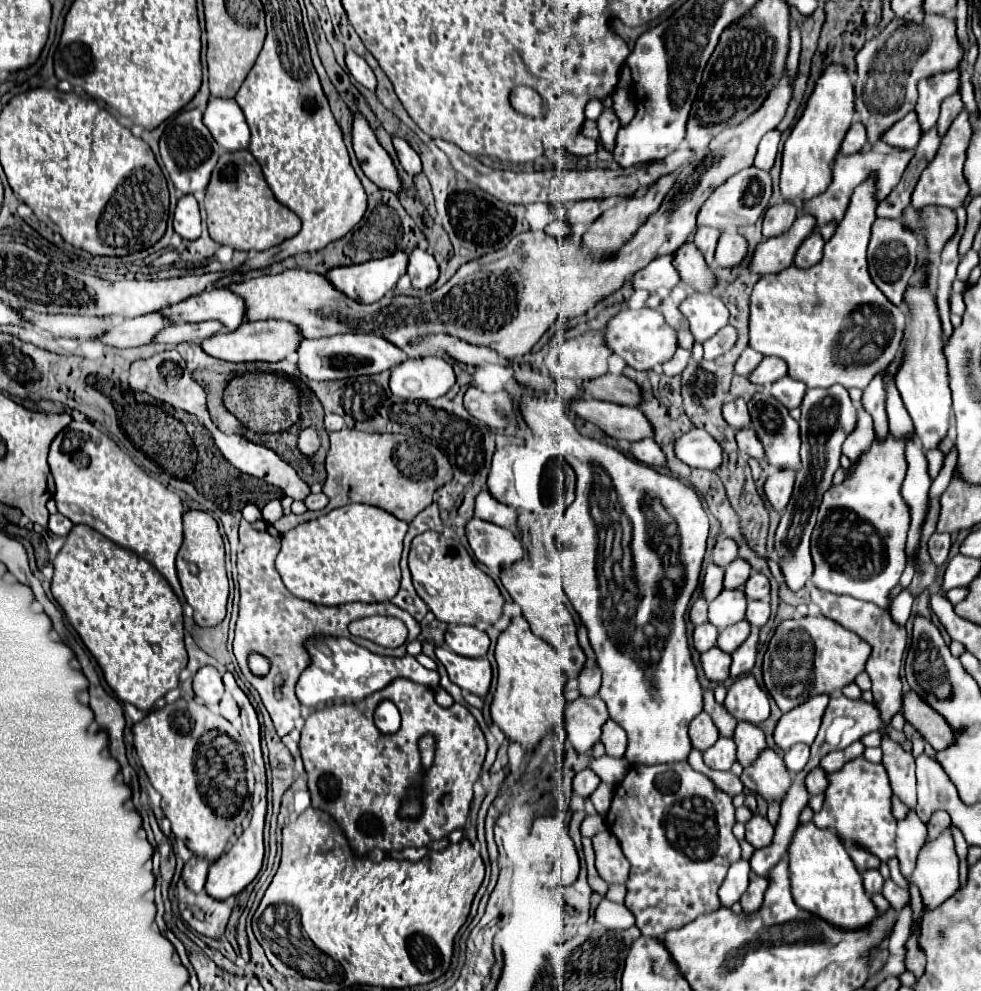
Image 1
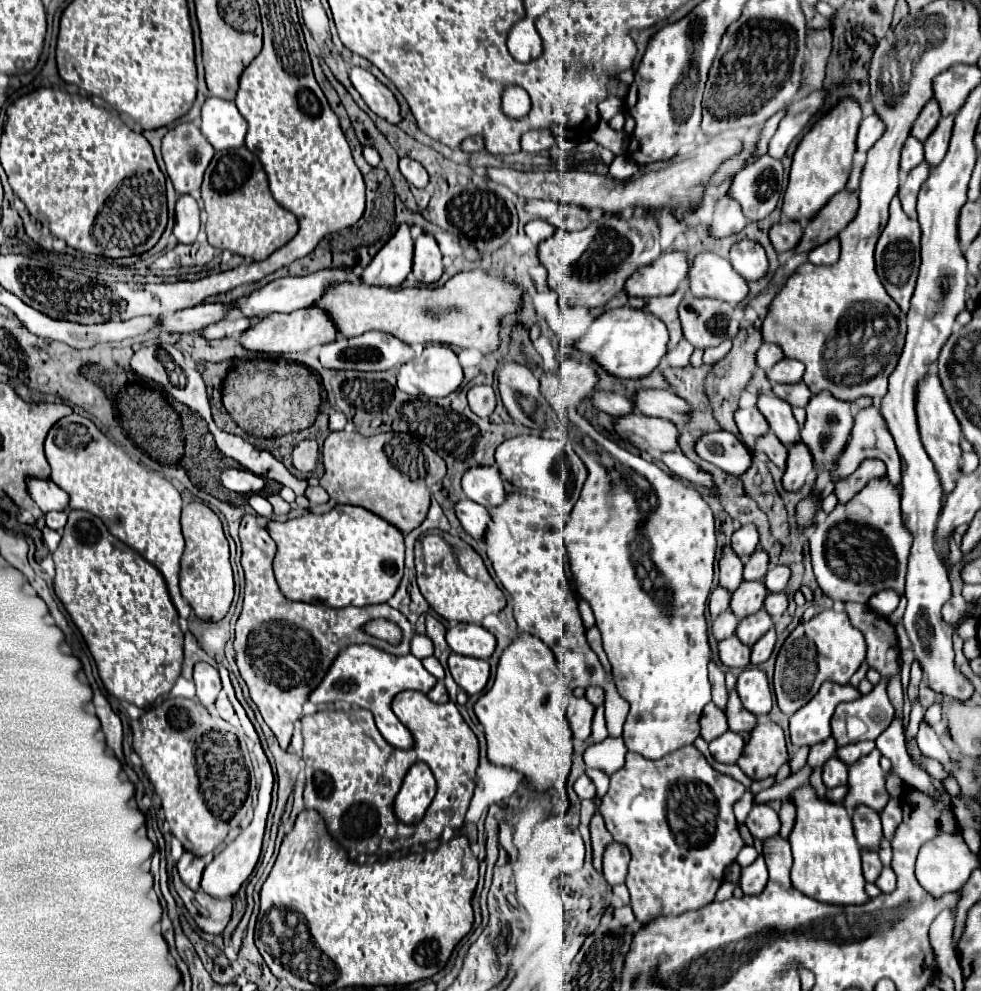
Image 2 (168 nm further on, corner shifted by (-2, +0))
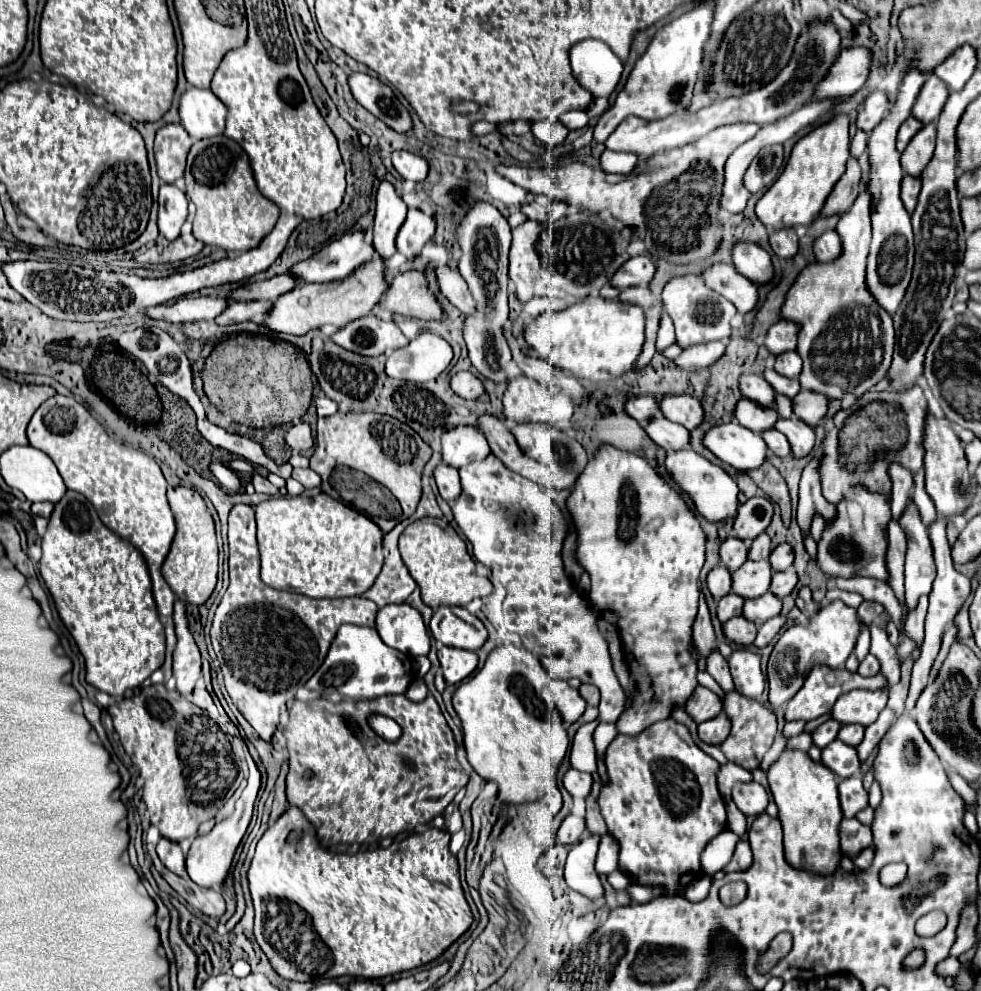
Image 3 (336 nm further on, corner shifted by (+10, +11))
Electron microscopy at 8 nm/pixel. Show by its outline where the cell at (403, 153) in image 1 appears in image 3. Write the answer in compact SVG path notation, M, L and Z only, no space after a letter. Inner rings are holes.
M406 150L394 152L392 154L392 164L394 164L394 168L398 170L398 174L404 180L422 182L426 178L426 174L428 174L428 162L422 156L406 152Z

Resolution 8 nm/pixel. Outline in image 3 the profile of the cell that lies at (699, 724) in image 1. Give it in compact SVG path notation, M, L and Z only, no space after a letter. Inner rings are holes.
M698 686L692 692L692 696L686 700L684 710L700 724L700 722L710 720L710 718L714 718L722 712L722 700L712 690L708 690L704 686Z

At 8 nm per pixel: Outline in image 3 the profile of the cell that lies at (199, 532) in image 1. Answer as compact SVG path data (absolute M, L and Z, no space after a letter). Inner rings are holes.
M170 486L168 504L176 520L176 534L172 540L172 548L162 564L162 576L178 600L200 606L210 598L218 576L218 542L214 532L214 520L202 496L192 488Z

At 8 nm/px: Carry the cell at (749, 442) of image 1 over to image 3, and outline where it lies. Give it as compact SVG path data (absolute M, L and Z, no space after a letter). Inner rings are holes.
M770 430L770 432L762 434L762 438L764 438L764 442L768 444L768 448L770 448L776 456L780 456L780 458L788 458L788 456L792 454L790 442L788 442L788 438L786 438L782 432L778 432L778 430Z

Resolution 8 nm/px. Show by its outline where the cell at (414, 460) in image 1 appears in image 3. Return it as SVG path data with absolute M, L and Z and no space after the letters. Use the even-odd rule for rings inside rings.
M336 412L328 418L318 418L316 434L316 452L310 458L310 468L316 470L322 478L330 476L330 470L336 466L350 466L370 474L376 482L382 482L402 504L402 520L410 518L416 512L420 500L420 476L422 468L430 460L430 446L414 432L408 424L374 412L360 414L342 414Z

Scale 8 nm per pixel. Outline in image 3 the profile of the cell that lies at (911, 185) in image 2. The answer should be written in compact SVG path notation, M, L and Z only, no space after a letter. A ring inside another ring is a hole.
M908 174L902 180L902 202L908 210L908 214L914 212L916 202L918 202L918 192L920 192L920 178L910 178Z

